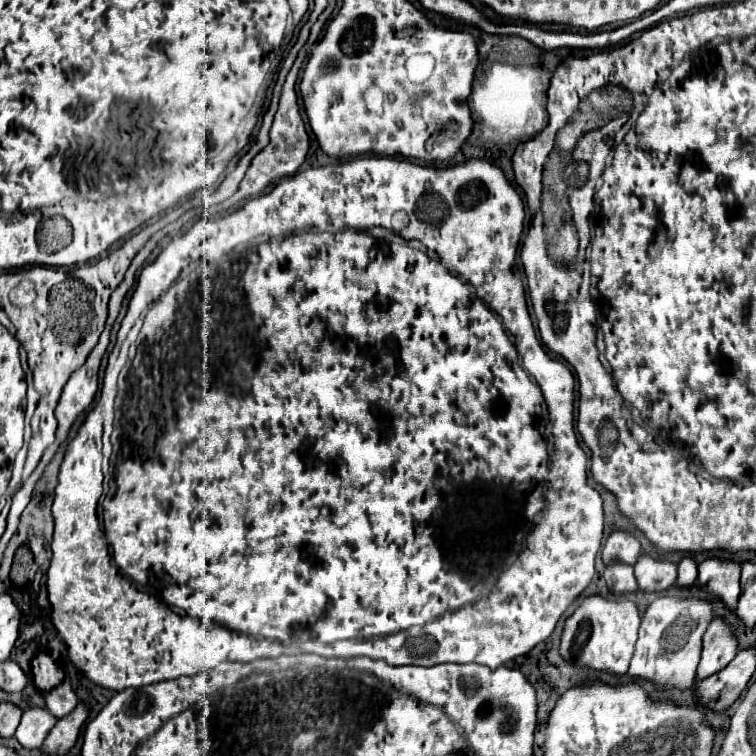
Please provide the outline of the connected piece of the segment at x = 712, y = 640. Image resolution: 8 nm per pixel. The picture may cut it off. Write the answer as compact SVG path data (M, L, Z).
M712 620L702 638L702 658L696 668L696 680L704 680L726 668L736 656L736 638L724 620Z

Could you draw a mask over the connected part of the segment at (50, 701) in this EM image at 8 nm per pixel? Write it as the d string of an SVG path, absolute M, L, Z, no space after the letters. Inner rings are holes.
M68 680L62 682L60 686L56 686L54 690L50 690L44 698L46 698L46 708L48 708L48 712L50 712L56 720L60 720L60 718L64 718L66 714L70 714L72 708L76 708L76 704L78 704L78 698L76 698L76 694L74 694L74 690L72 690L72 686L70 686Z

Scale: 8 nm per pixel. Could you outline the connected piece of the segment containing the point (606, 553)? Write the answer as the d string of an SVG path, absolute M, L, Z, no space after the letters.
M628 532L610 534L610 538L602 548L604 566L610 566L612 562L628 562L628 566L634 566L638 556L640 556L640 542Z

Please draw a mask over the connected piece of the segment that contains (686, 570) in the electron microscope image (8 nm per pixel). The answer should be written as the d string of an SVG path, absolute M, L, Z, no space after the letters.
M684 556L678 566L678 588L690 588L696 582L696 560L690 556Z

